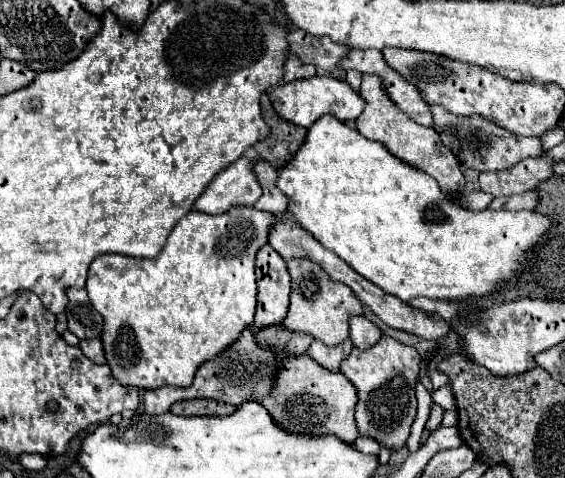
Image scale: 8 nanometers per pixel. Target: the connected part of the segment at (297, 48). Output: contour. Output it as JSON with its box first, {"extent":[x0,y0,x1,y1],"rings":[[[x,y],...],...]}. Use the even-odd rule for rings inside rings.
{"extent":[286,29,350,71],"rings":[[[290,29],[286,39],[290,53],[298,55],[302,63],[310,63],[322,71],[336,69],[338,59],[342,59],[342,55],[350,51],[350,47],[338,47],[338,43],[334,43],[332,39],[314,37],[302,29]]]}

